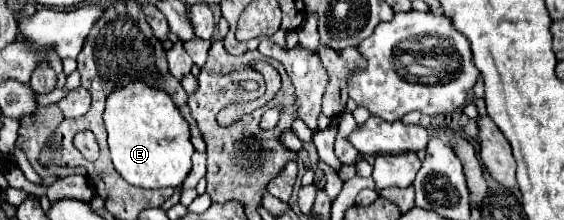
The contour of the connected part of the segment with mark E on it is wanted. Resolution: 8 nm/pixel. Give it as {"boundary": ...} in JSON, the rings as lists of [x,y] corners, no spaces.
{"boundary":[[[130,81],[124,87],[116,87],[106,97],[102,117],[112,163],[122,179],[146,189],[182,185],[192,167],[190,157],[194,155],[194,145],[190,141],[188,121],[184,121],[180,109],[166,91],[150,87],[144,81]]]}

